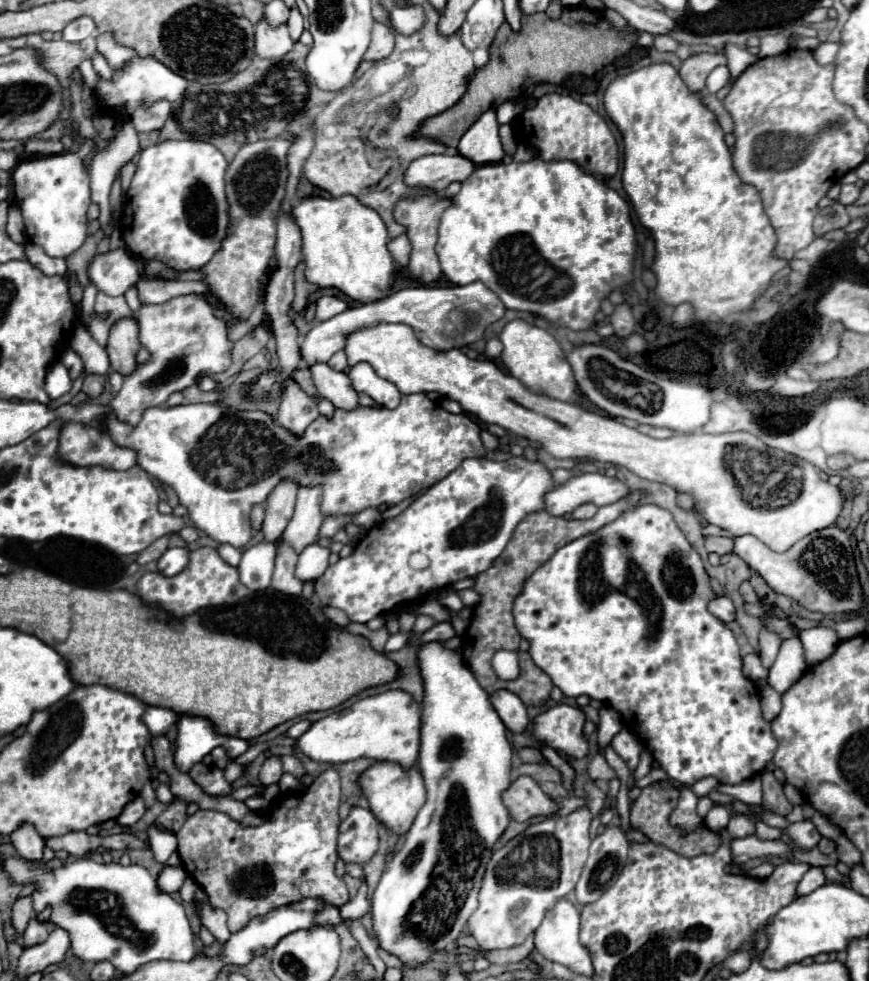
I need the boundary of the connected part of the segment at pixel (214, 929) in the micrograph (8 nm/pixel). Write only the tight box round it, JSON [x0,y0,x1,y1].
[197,902,231,942]

